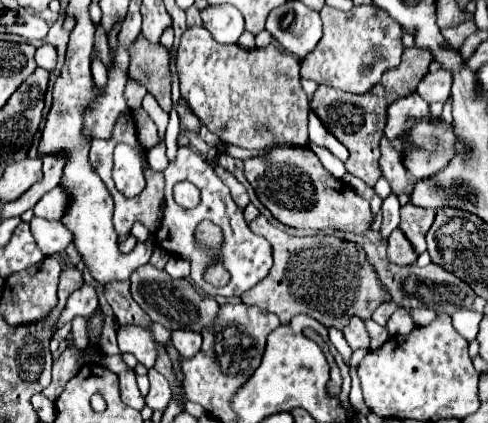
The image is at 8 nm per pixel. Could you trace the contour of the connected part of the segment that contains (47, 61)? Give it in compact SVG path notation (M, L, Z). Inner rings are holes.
M40 45L36 49L36 63L38 67L44 67L48 71L52 71L56 67L56 61L58 61L58 51L54 45Z

